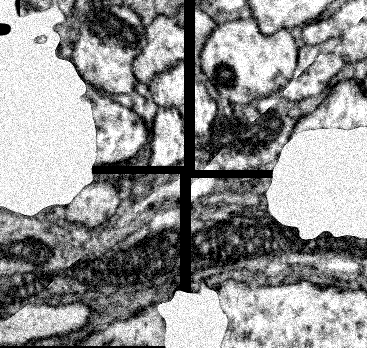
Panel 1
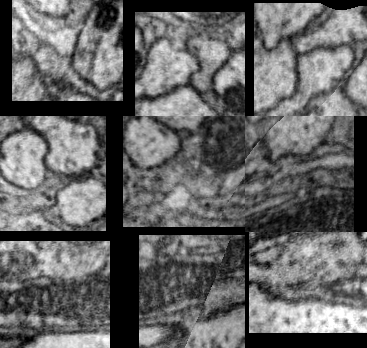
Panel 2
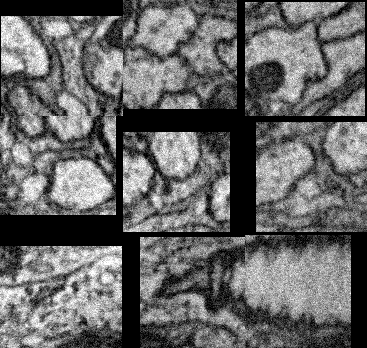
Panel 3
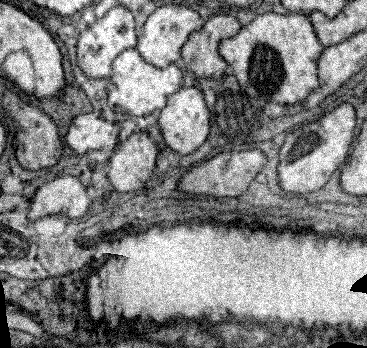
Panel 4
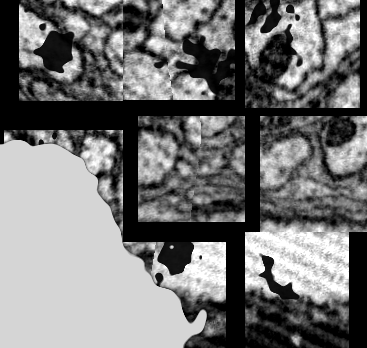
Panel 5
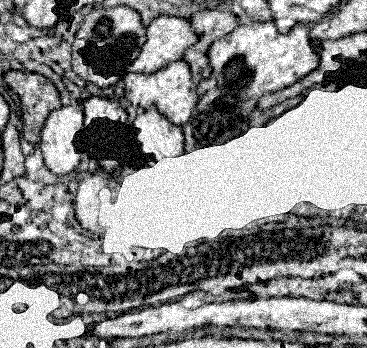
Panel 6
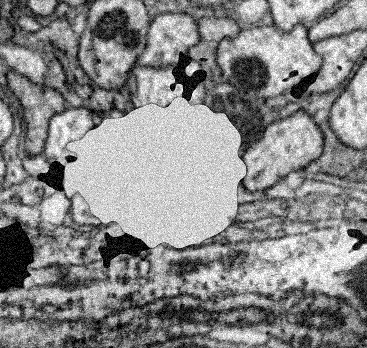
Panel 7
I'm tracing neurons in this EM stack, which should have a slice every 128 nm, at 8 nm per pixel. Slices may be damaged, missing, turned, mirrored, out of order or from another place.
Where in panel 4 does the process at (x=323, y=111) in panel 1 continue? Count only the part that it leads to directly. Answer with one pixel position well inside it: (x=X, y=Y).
(x=228, y=174)

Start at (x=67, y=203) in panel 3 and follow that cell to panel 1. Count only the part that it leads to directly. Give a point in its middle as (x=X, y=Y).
(x=90, y=205)

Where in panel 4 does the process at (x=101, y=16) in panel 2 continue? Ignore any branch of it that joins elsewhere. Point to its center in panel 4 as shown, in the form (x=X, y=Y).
(x=116, y=32)

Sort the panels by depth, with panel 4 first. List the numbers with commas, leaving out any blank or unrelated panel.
4, 5, 3, 7, 6, 2, 1

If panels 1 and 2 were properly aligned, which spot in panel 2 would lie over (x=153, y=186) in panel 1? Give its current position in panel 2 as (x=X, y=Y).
(x=161, y=181)

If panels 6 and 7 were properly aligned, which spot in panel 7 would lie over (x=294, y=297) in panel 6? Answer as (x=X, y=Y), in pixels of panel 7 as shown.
(x=290, y=296)

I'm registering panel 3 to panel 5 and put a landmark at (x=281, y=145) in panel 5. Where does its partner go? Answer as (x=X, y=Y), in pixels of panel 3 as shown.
(x=273, y=156)

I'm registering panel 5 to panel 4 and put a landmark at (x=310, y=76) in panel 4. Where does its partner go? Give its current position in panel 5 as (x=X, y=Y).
(x=319, y=56)

